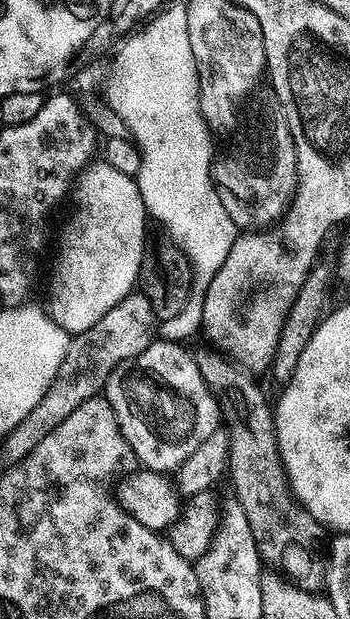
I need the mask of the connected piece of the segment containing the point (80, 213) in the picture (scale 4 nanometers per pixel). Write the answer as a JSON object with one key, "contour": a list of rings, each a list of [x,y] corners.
{"contour":[[[92,161],[83,167],[73,179],[70,197],[75,202],[75,208],[59,235],[59,248],[51,263],[51,276],[47,279],[45,310],[57,325],[61,325],[63,331],[77,336],[92,325],[97,325],[97,321],[101,321],[101,317],[105,317],[113,305],[136,290],[143,249],[149,238],[149,216],[141,201],[138,182],[132,176],[121,173],[121,169],[113,169],[113,165],[106,161]]]}

